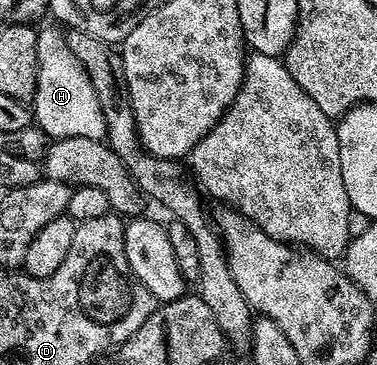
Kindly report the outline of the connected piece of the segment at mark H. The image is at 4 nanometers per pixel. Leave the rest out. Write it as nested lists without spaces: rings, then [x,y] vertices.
[[[54,24],[37,32],[37,87],[33,98],[33,121],[48,138],[80,137],[104,140],[107,135],[105,115],[101,115],[101,103],[97,103],[97,91],[85,71],[85,67],[69,51],[64,30]]]

